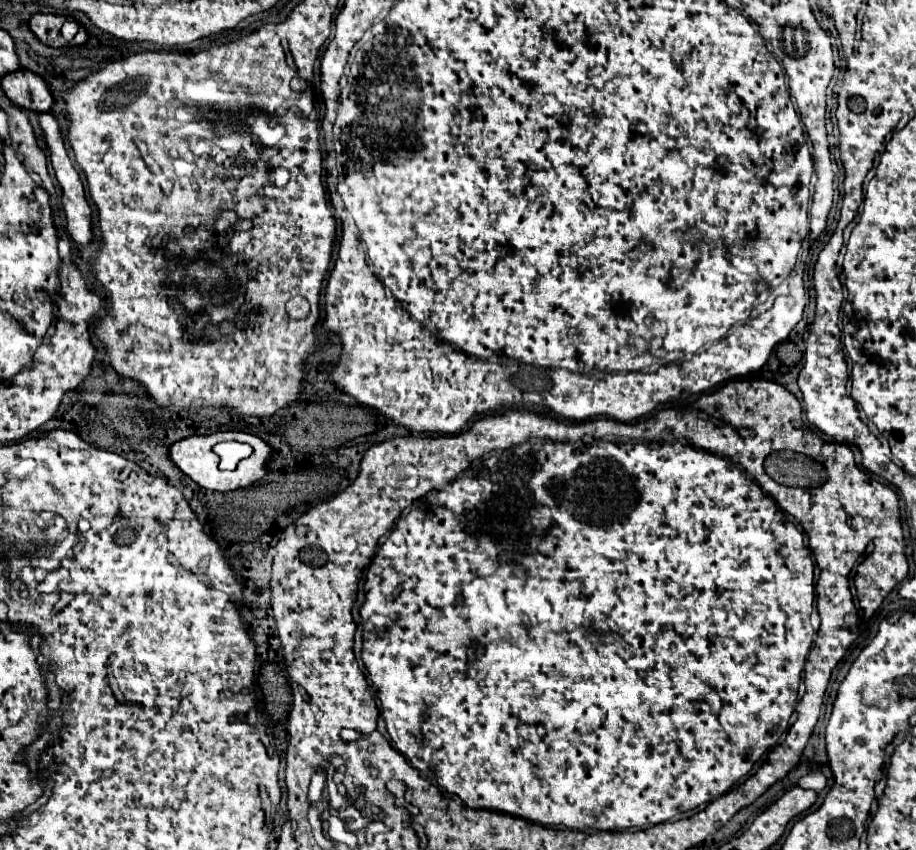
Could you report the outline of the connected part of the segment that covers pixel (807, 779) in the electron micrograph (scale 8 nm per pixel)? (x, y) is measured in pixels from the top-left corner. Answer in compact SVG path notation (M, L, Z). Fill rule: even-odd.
M812 771L812 773L804 775L804 777L800 777L798 785L800 785L802 789L812 789L812 791L822 791L822 789L826 787L826 777L824 777L824 775L820 773L820 771Z

